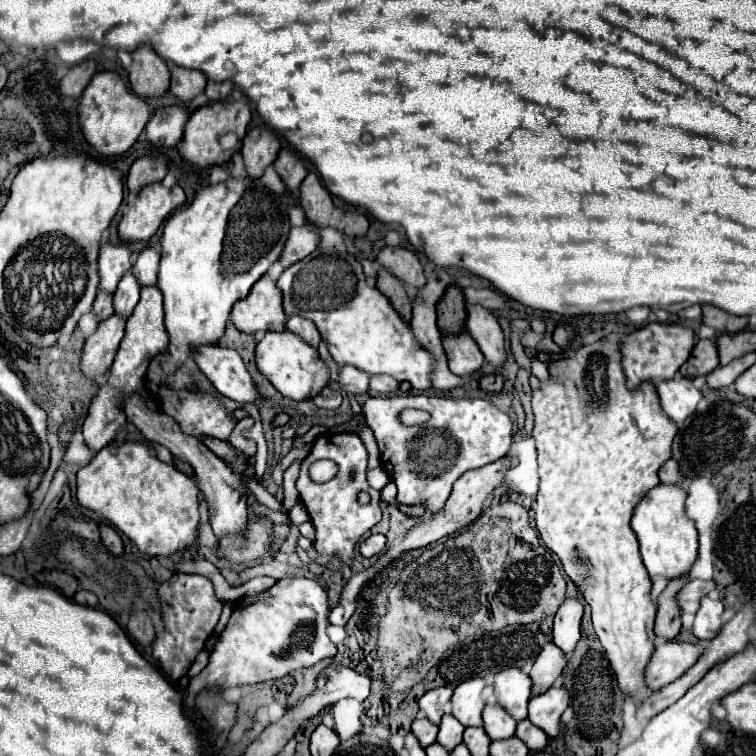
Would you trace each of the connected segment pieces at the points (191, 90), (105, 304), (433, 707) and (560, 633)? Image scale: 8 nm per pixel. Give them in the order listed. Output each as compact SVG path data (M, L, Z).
M171 64L171 92L183 100L189 102L195 96L199 96L205 88L207 76L199 70L187 70L177 64Z
M99 292L97 294L97 300L93 304L95 308L95 314L99 320L105 320L109 314L113 314L113 294L105 294L105 292Z
M441 686L441 688L435 688L435 690L429 690L421 700L419 700L419 708L425 712L425 716L439 724L445 710L447 710L447 704L453 696L453 686Z
M565 598L555 614L553 626L553 642L565 652L571 654L575 644L581 638L581 616L583 616L583 602L579 598Z

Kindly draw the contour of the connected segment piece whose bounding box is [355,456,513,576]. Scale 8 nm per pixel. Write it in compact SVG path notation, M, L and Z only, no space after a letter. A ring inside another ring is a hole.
M505 456L503 460L497 460L495 464L489 464L487 468L479 468L479 470L475 470L475 472L465 472L465 474L453 484L453 492L451 492L447 504L443 506L443 512L437 512L435 516L427 516L421 526L409 530L409 534L405 536L405 540L403 540L399 546L389 548L387 554L381 556L381 560L379 560L375 566L371 566L371 568L367 568L367 570L355 574L355 576L375 576L375 574L381 572L393 558L397 558L401 552L413 550L413 548L429 546L431 542L437 542L437 540L441 540L441 538L445 538L445 536L449 536L449 534L453 534L453 532L459 532L459 530L467 528L471 522L475 522L475 520L479 518L479 514L483 512L483 508L493 500L493 492L505 482L507 470L509 470L511 466L513 466L511 456Z

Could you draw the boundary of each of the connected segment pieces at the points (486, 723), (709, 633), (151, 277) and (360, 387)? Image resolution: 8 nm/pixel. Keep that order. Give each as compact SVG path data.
M487 704L483 710L483 728L491 740L503 740L515 736L515 718L499 704Z
M703 598L701 600L701 608L697 612L697 618L695 618L695 624L693 624L693 634L699 638L699 640L713 640L721 626L723 626L723 602L719 600L711 600L711 598Z
M151 246L145 248L139 254L137 262L133 264L133 272L135 272L135 276L137 276L137 280L139 280L141 286L153 286L153 284L157 284L159 258L161 258L161 254L155 252Z
M343 366L339 372L339 384L345 392L353 392L353 394L361 394L369 390L369 378L371 374L355 368L355 366Z

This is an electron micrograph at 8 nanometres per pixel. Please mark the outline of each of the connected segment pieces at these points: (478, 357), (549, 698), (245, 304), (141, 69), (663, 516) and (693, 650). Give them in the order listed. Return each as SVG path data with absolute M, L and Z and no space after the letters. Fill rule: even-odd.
M465 330L459 334L445 334L443 348L445 348L447 360L449 360L449 370L457 376L473 374L485 362L485 356L479 350L477 342Z
M565 686L549 688L545 694L531 698L529 704L529 718L535 720L535 726L539 726L547 736L555 738L559 736L561 728L561 714L569 706L571 696Z
M269 274L259 278L245 298L235 302L231 314L233 324L247 334L255 334L259 330L281 332L285 330L287 322L287 314L283 310L283 292Z
M141 44L131 52L133 64L129 70L129 84L137 96L163 96L169 88L167 62L149 46Z
M659 484L653 490L649 490L641 502L633 510L631 528L637 534L643 564L649 572L649 576L665 576L665 578L677 578L691 570L695 558L697 558L697 530L691 520L683 514L687 492L677 484Z
M669 640L663 646L657 646L651 656L651 664L647 666L649 688L659 690L675 682L701 658L703 652L703 644L689 644L677 640Z

